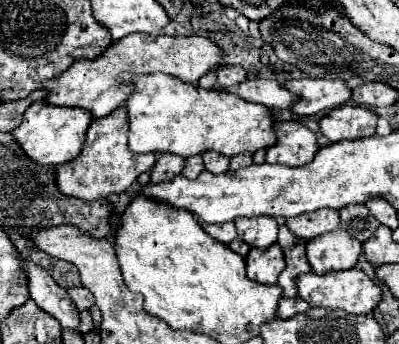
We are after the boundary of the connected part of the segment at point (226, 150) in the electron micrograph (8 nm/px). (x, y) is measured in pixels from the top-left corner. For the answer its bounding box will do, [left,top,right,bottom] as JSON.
[126,73,276,159]

